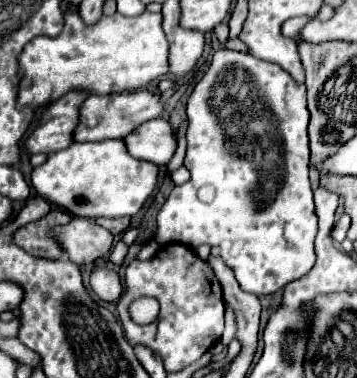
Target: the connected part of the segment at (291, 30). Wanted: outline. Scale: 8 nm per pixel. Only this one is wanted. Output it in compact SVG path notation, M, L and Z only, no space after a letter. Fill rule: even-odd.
M299 16L299 18L289 18L285 24L283 24L283 34L293 38L295 42L303 42L301 38L301 30L305 28L305 24L309 22L309 18L305 16Z

